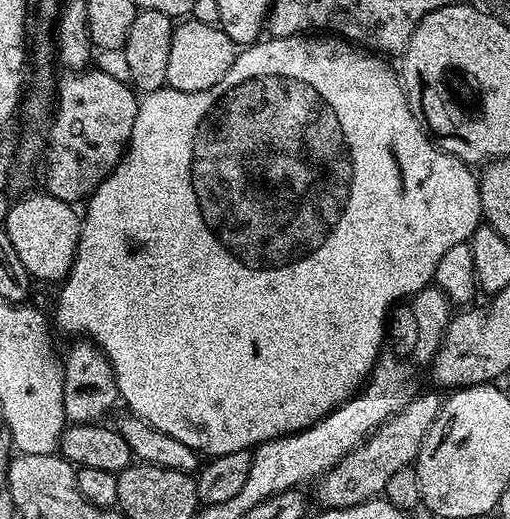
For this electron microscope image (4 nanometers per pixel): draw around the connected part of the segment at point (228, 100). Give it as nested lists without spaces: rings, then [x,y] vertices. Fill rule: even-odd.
[[[293,35],[291,39],[270,37],[267,40],[267,43],[258,41],[239,50],[234,56],[232,69],[228,69],[228,73],[224,73],[224,77],[220,77],[220,81],[216,81],[216,85],[212,85],[212,89],[204,89],[200,93],[184,93],[165,86],[160,91],[152,91],[141,96],[136,121],[132,125],[129,148],[85,204],[85,207],[87,206],[86,215],[84,211],[81,216],[82,232],[78,242],[78,255],[56,295],[56,316],[58,315],[59,325],[67,327],[70,331],[83,331],[86,334],[83,336],[89,342],[98,344],[105,351],[114,370],[121,402],[123,404],[126,402],[130,406],[129,414],[138,416],[162,433],[169,432],[172,438],[182,441],[184,445],[190,446],[191,449],[203,456],[206,454],[206,457],[253,449],[259,443],[266,443],[269,439],[279,439],[281,435],[291,435],[297,431],[303,431],[306,427],[312,426],[318,419],[323,419],[341,403],[346,402],[365,384],[370,370],[374,368],[374,361],[378,358],[378,352],[382,350],[384,340],[388,335],[388,316],[395,304],[407,297],[412,297],[417,291],[431,286],[434,283],[436,265],[440,265],[440,257],[444,257],[444,253],[448,253],[448,249],[452,249],[452,245],[460,245],[469,241],[474,235],[474,231],[483,222],[478,175],[475,172],[470,172],[473,171],[471,164],[460,161],[455,155],[448,154],[426,134],[422,124],[418,122],[418,118],[414,116],[408,105],[406,93],[402,90],[402,84],[395,68],[393,71],[382,60],[385,58],[341,37]]]

